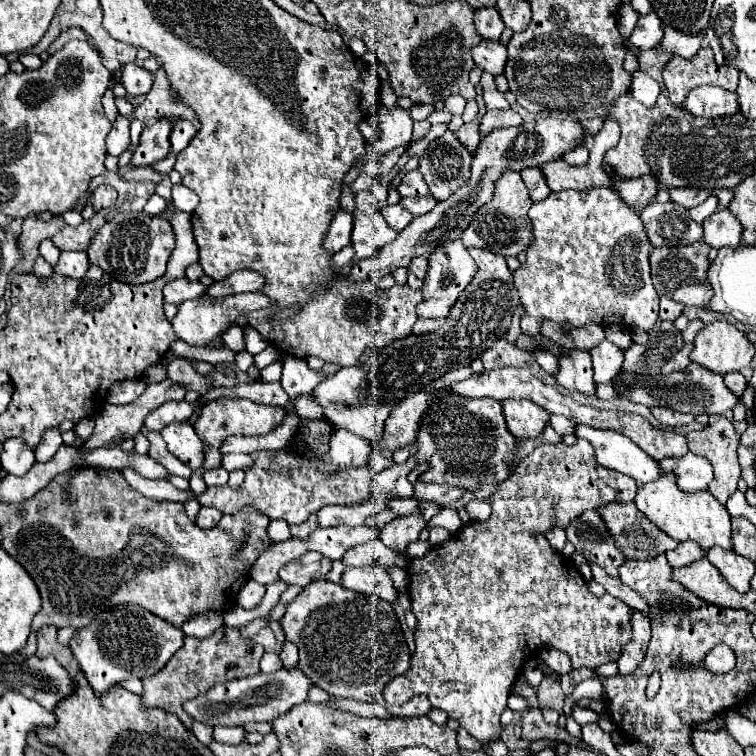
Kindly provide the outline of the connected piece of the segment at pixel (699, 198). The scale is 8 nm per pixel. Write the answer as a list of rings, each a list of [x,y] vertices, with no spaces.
[[[680,187],[676,191],[670,191],[670,199],[686,209],[696,207],[704,203],[704,199],[710,195],[710,191],[692,191],[692,187]]]

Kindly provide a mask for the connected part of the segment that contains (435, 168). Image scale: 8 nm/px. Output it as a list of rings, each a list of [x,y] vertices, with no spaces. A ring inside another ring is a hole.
[[[452,131],[434,139],[420,159],[420,173],[428,183],[430,195],[438,201],[452,195],[470,175],[472,155]]]

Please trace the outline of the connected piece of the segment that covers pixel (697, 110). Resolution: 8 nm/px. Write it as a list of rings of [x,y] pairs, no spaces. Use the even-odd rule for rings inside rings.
[[[696,87],[688,93],[684,107],[696,117],[724,117],[740,111],[738,95],[720,87]]]

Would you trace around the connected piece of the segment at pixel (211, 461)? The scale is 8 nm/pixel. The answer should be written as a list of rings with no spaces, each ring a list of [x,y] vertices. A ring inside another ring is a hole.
[[[218,399],[206,403],[202,409],[200,419],[196,421],[194,429],[198,437],[204,441],[205,453],[203,469],[220,467],[223,454],[220,452],[220,441],[228,435],[268,435],[272,433],[278,425],[284,423],[286,419],[286,409],[284,407],[274,407],[274,405],[262,405],[262,403],[252,403],[250,399]]]

